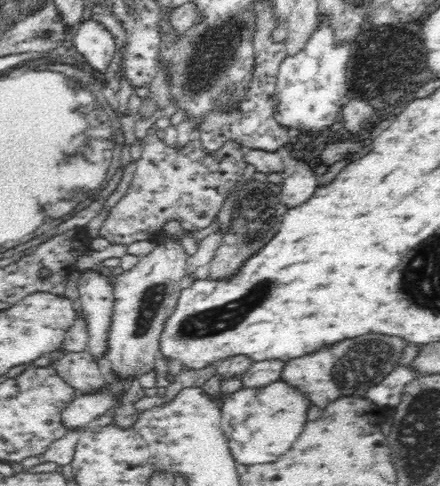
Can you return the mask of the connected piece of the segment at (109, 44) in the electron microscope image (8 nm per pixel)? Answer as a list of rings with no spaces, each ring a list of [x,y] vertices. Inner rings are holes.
[[[89,18],[80,22],[73,39],[74,54],[86,59],[86,62],[102,75],[108,76],[108,66],[116,52],[114,35],[99,22]]]

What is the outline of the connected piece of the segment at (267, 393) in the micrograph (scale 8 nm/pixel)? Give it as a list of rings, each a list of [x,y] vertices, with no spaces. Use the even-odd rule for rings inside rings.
[[[283,380],[270,382],[260,388],[241,388],[220,397],[221,417],[228,447],[237,464],[246,466],[272,463],[288,452],[300,432],[304,432],[306,412],[312,403],[298,388]]]

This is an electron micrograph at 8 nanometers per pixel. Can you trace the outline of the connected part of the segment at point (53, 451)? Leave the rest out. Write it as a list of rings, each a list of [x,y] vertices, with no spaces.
[[[81,430],[70,431],[66,433],[62,440],[53,442],[49,449],[37,457],[29,457],[20,462],[28,470],[40,463],[54,462],[58,466],[71,464],[74,460],[76,445],[78,444]]]

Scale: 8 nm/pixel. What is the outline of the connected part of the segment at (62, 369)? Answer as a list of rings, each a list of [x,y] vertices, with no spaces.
[[[88,350],[81,352],[67,352],[52,366],[57,373],[79,394],[92,394],[106,386],[106,380],[100,372],[98,363]]]

